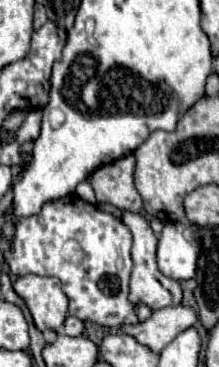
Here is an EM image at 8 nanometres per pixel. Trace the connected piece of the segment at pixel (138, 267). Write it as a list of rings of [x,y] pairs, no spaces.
[[[123,211],[121,215],[123,223],[129,227],[129,231],[133,233],[133,251],[131,251],[131,257],[133,257],[133,273],[131,273],[131,293],[129,293],[129,301],[133,305],[147,305],[151,311],[157,311],[161,307],[167,307],[167,305],[177,305],[181,303],[181,287],[177,281],[165,277],[159,269],[157,269],[157,261],[155,261],[155,249],[157,249],[157,239],[149,227],[149,221],[143,213],[131,213],[131,211]]]

